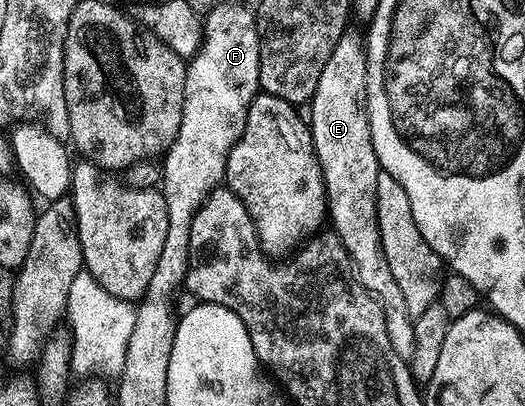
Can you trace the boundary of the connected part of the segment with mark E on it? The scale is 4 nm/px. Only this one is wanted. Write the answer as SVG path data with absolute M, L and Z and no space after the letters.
M352 26L345 27L344 36L334 46L334 54L330 54L330 62L322 70L322 78L318 78L318 86L314 90L310 101L312 108L312 120L310 116L310 127L312 130L312 144L316 147L316 157L320 163L320 169L324 175L324 195L326 204L336 204L336 200L344 200L344 208L340 208L340 216L344 216L344 228L340 228L335 233L337 235L344 232L341 242L348 240L349 254L356 252L353 263L357 260L380 260L384 255L382 246L376 243L380 237L378 230L378 218L372 220L376 215L376 207L372 201L376 199L378 190L378 174L381 166L378 162L378 154L374 154L374 142L370 134L370 122L368 121L368 49L366 47L365 37Z

